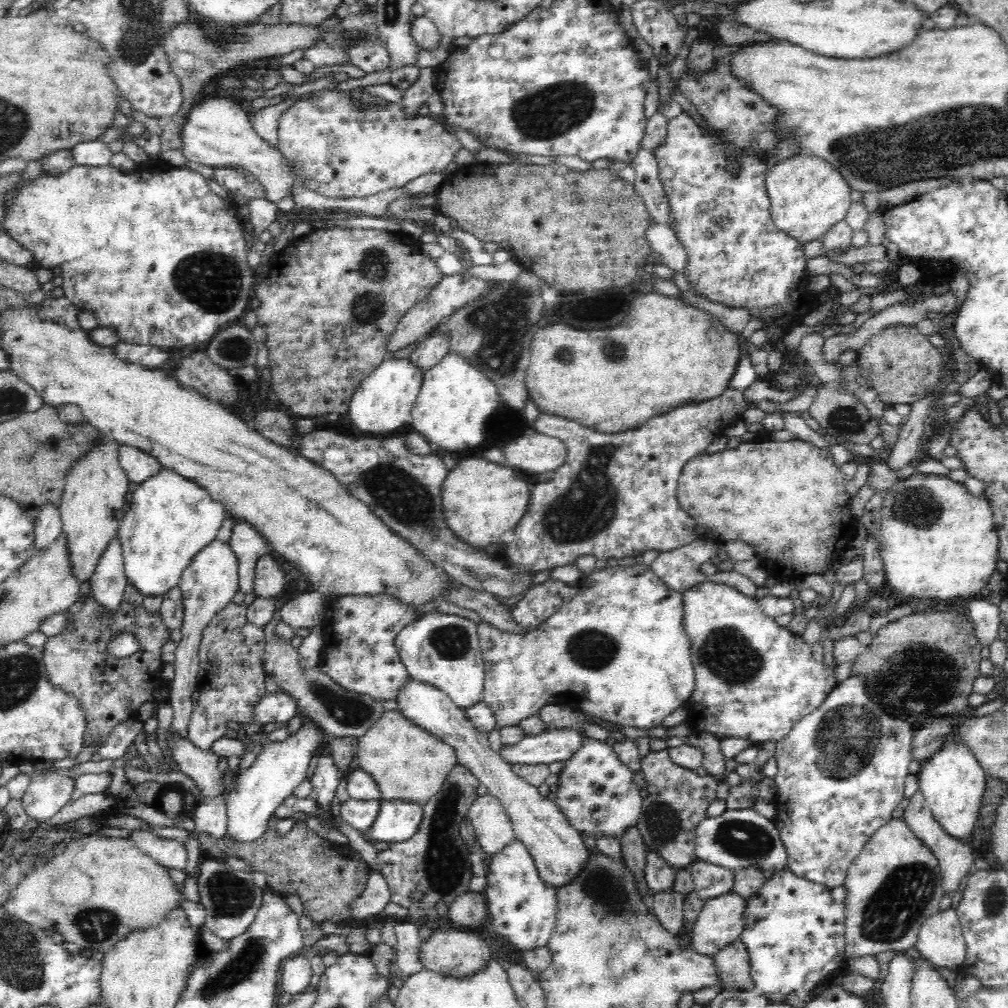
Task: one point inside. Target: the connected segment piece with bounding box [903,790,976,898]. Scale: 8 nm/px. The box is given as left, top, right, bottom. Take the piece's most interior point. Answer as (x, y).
(955, 860)

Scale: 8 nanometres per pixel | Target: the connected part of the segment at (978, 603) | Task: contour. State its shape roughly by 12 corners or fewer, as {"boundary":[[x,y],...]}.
{"boundary":[[989,598],[962,600],[976,636],[988,645],[998,635],[1000,609]]}

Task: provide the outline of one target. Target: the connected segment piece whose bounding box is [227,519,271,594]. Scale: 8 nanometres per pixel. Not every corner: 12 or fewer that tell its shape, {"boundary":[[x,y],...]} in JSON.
{"boundary":[[246,520],[228,538],[239,590],[250,593],[258,562],[271,547]]}

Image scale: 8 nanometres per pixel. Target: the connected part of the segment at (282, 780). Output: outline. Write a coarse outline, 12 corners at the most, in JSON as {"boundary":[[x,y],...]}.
{"boundary":[[306,717],[235,771],[226,839],[256,844],[328,738]]}

